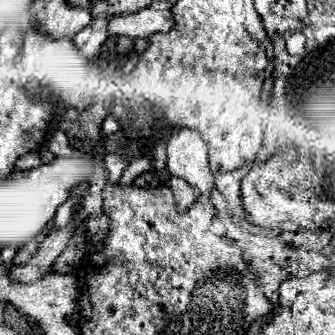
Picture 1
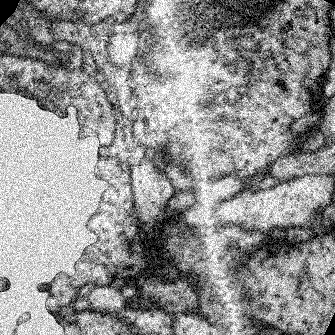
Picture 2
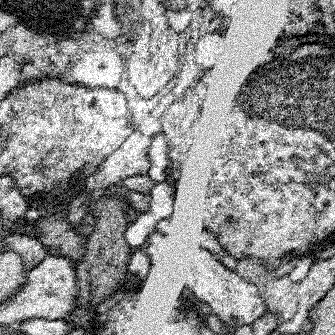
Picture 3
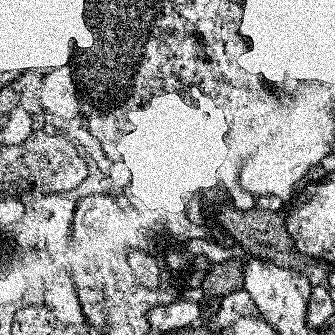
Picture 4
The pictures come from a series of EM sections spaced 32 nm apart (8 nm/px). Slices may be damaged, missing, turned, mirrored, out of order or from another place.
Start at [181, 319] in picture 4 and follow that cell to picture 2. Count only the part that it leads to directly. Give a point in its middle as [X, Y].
[108, 299]

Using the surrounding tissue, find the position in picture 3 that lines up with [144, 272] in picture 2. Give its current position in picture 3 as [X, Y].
[63, 211]

